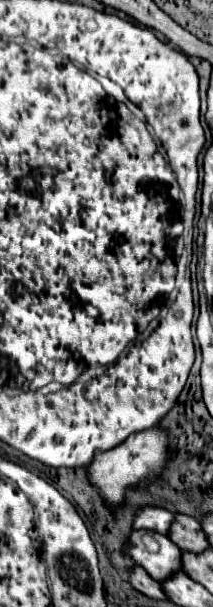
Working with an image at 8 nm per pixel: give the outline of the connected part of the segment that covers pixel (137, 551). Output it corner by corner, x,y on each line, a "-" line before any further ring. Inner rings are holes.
133,531
129,555
135,559
137,565
141,565
157,581
167,581
173,573
183,571
183,567
181,567
181,549
169,537
161,537
159,533
-
145,535
155,537
155,541
159,543
159,549
155,553
145,547
145,543
143,543

